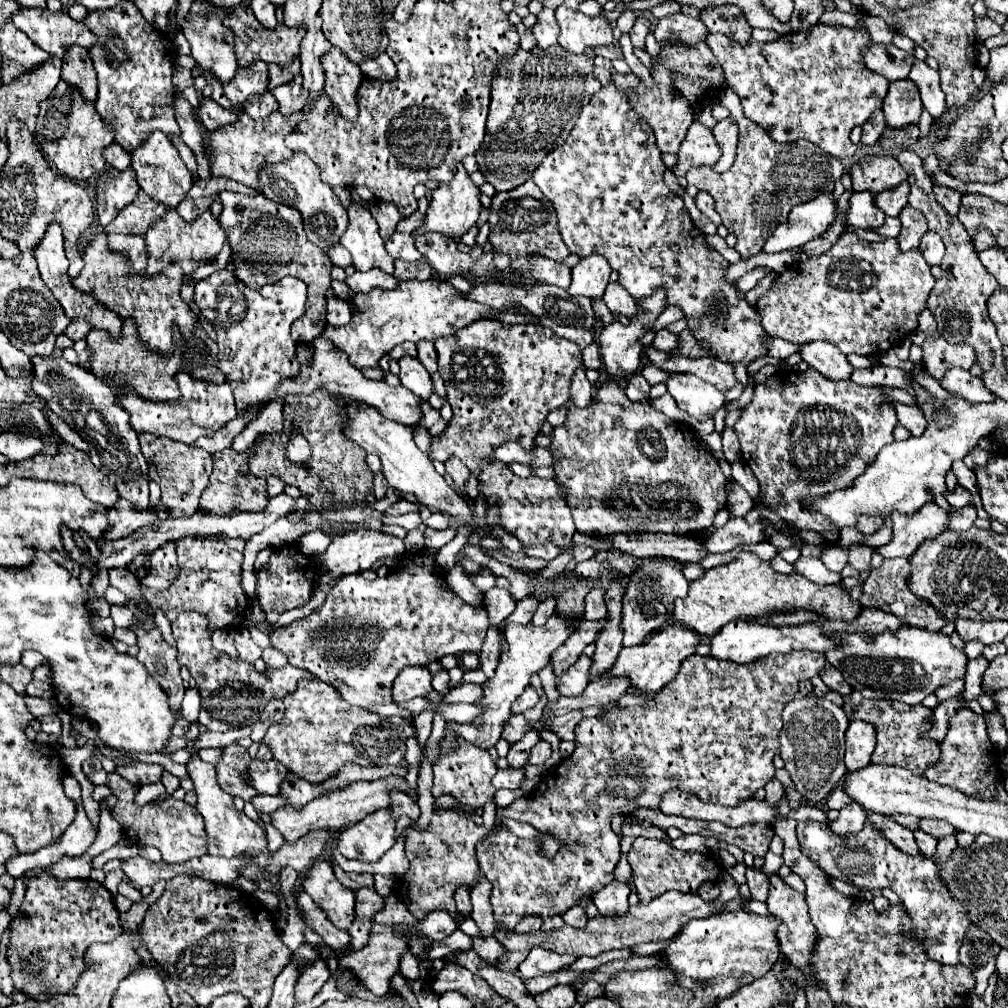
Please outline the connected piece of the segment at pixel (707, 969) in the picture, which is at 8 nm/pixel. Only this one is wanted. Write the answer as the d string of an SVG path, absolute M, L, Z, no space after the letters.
M721 912L709 918L689 920L667 944L665 950L655 952L659 966L669 968L675 976L673 984L679 988L703 988L719 976L765 976L779 958L779 942L775 936L777 920L773 916L757 916L753 912Z

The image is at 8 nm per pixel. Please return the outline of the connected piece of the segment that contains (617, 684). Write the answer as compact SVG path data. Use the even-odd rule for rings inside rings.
M603 672L598 680L587 685L581 696L575 696L575 698L561 696L551 712L555 716L563 716L571 710L583 710L583 708L595 706L595 704L609 704L609 702L619 700L627 688L629 688L627 676L615 678L611 672Z

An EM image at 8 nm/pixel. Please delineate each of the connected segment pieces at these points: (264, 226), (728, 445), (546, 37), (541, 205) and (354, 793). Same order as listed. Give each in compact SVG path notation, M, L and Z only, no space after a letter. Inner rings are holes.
M221 192L219 194L223 212L219 216L221 226L227 234L227 240L233 248L233 262L235 262L235 276L239 276L245 284L251 284L253 288L261 288L267 282L277 282L283 276L299 276L305 280L309 288L309 302L303 318L293 322L291 336L297 344L309 344L317 336L323 334L327 326L327 296L325 292L331 286L329 272L331 272L331 260L321 254L321 250L311 244L303 230L303 220L299 216L299 210L267 200L261 192L257 196L243 196L237 192Z
M725 428L723 430L723 454L727 462L735 462L741 458L741 450L739 450L739 440L733 432L733 428Z
M543 8L537 14L537 24L533 26L533 34L537 38L537 46L539 48L551 48L551 46L557 44L559 26L555 22L555 16L553 16L551 8Z
M533 180L523 182L521 186L509 190L509 192L497 192L491 198L489 206L489 242L495 250L495 270L501 274L511 274L511 260L515 256L545 256L551 260L565 260L569 256L567 246L563 244L557 224L555 224L555 210L551 208L551 202L543 196L543 192L537 188Z
M389 776L385 780L375 780L375 782L365 782L365 780L357 780L351 782L343 788L333 788L333 792L327 792L325 796L319 796L315 800L311 800L309 804L305 804L303 808L293 808L293 806L283 806L277 808L275 812L271 812L271 824L281 832L285 842L295 842L299 840L305 832L315 830L315 828L329 828L329 830L337 830L337 828L345 828L349 824L355 824L359 820L363 820L367 814L379 810L379 808L387 808L391 806L387 792L391 788L399 788L403 792L407 792L407 782L401 782L395 776Z

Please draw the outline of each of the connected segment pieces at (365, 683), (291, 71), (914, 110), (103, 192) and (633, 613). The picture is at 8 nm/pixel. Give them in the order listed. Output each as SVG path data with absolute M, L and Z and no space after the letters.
M423 552L411 554L409 560L401 558L385 578L365 580L361 574L343 576L327 594L325 604L305 620L275 628L269 634L271 646L281 650L295 668L305 668L315 678L335 686L351 706L367 708L373 704L389 704L391 684L405 666L425 666L447 654L461 656L465 652L479 652L483 646L489 628L485 608L473 608L457 594L441 588L441 578L439 564Z
M293 60L291 65L286 68L281 68L276 64L268 64L269 90L273 90L275 86L287 84L287 82L291 82L293 78L297 78L297 76L301 74L300 67L300 60Z
M897 80L889 84L889 92L883 100L883 112L889 128L907 128L919 122L923 104L913 80Z
M109 170L99 178L97 184L97 216L101 226L107 226L127 204L135 200L139 192L135 172Z
M647 556L629 576L627 596L623 598L623 646L643 644L645 638L673 618L675 598L685 598L689 580L683 576L683 562L667 556Z

